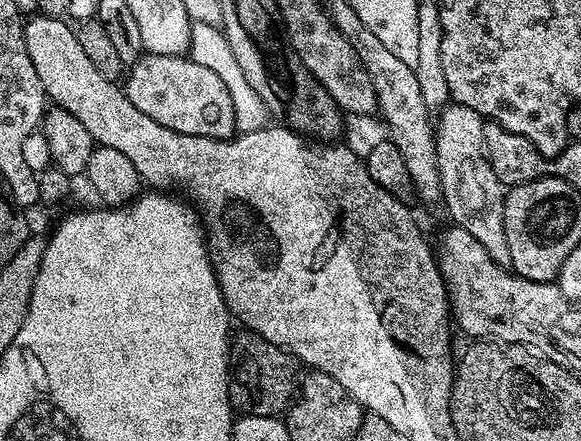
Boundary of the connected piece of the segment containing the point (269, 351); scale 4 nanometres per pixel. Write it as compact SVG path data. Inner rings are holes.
M241 331L241 334L234 336L231 341L231 384L229 387L229 399L233 403L234 410L237 411L249 411L252 405L257 405L257 409L255 409L256 416L258 417L281 417L282 414L288 410L289 406L293 404L295 398L299 393L299 372L297 373L297 369L299 370L299 362L293 354L286 351L286 349L281 348L280 345L276 345L275 343L271 343L267 339L263 339L257 333L251 333L248 331Z

